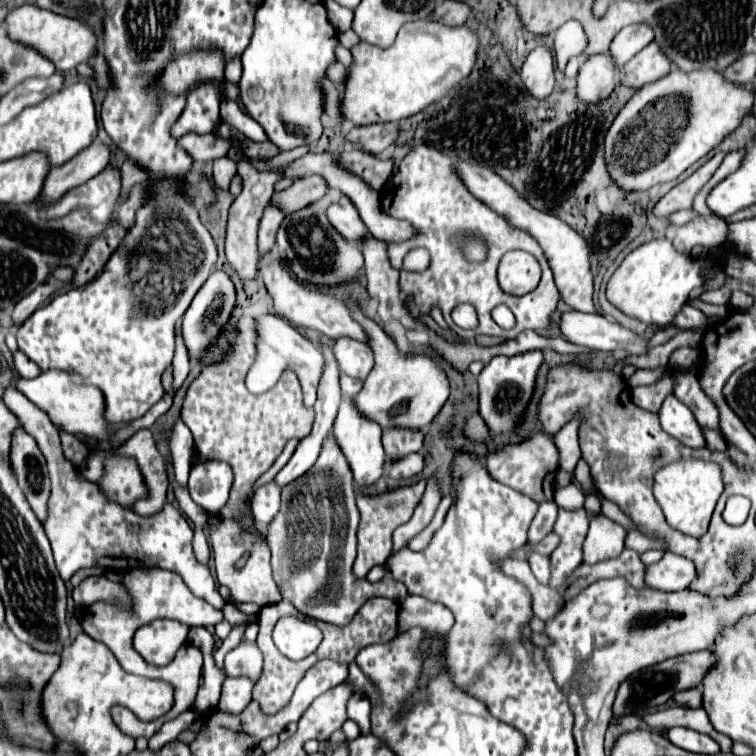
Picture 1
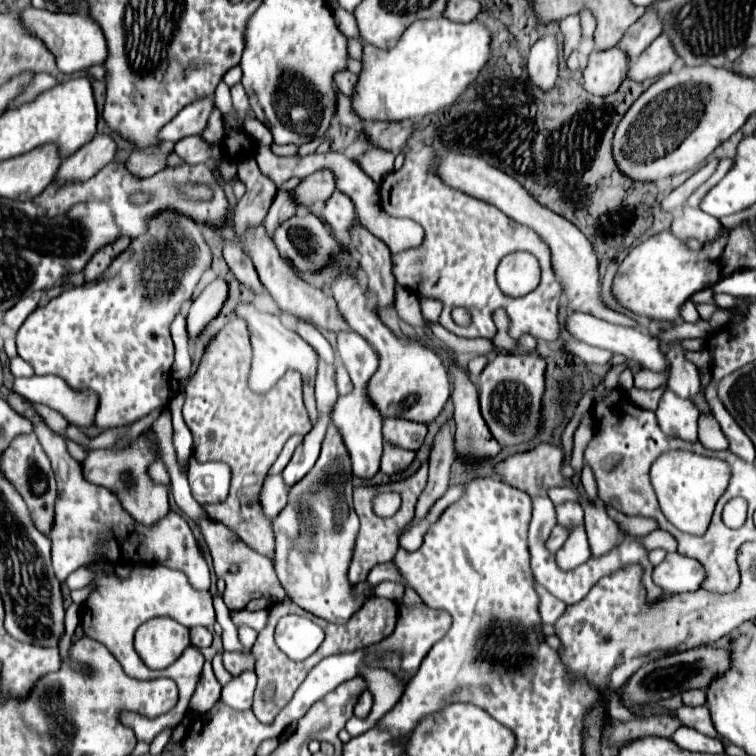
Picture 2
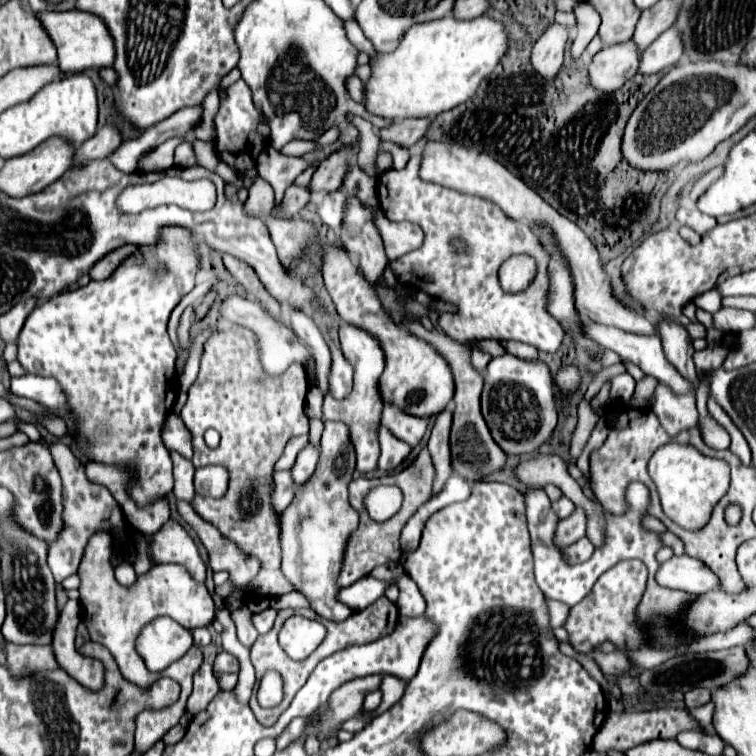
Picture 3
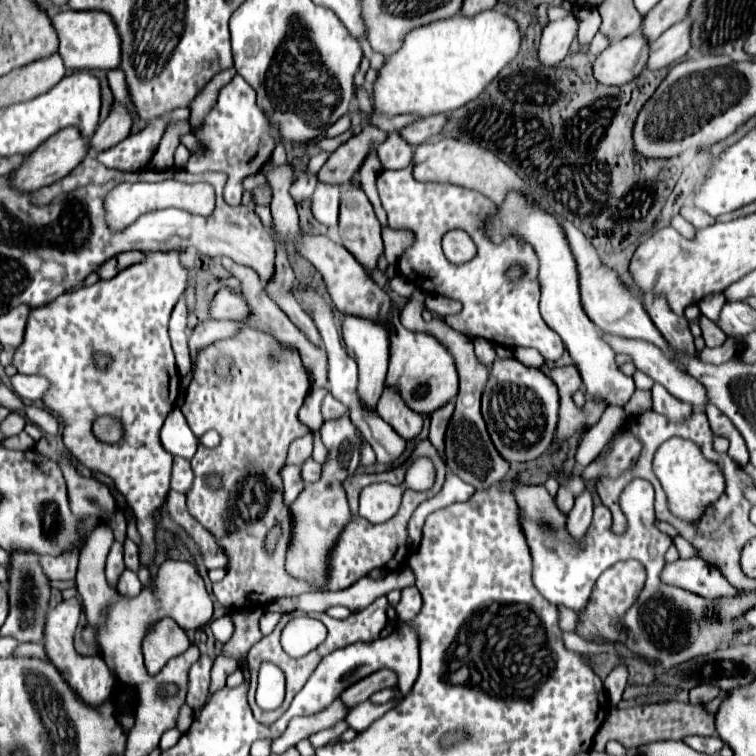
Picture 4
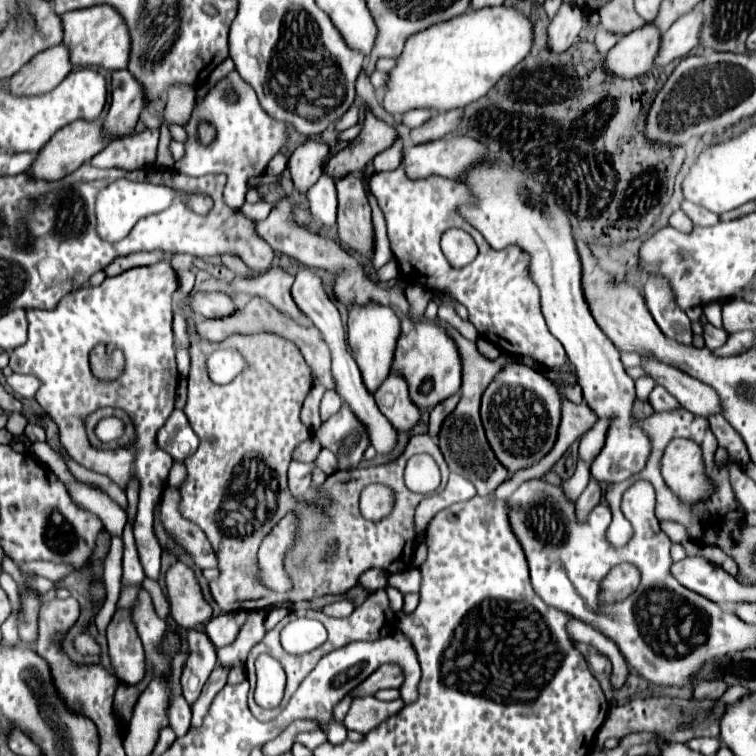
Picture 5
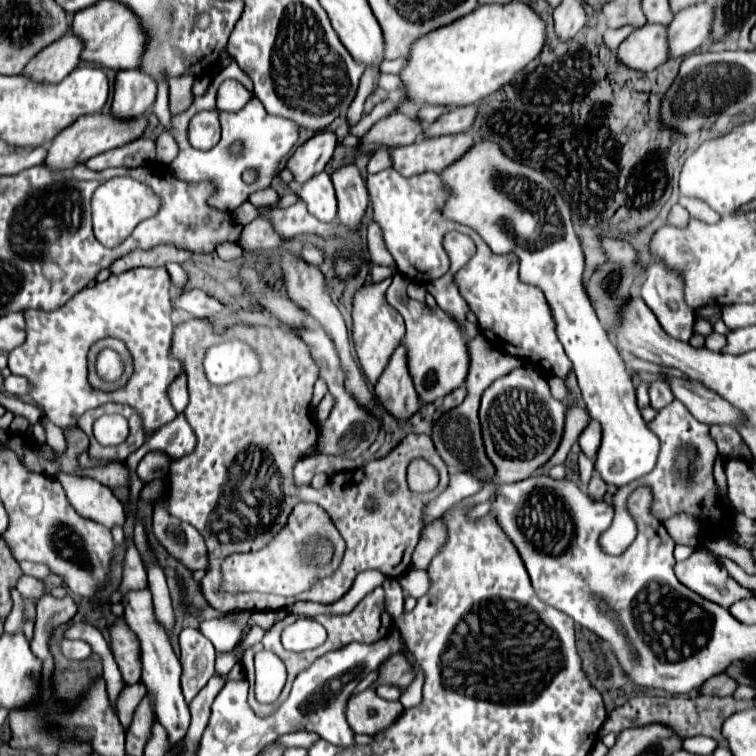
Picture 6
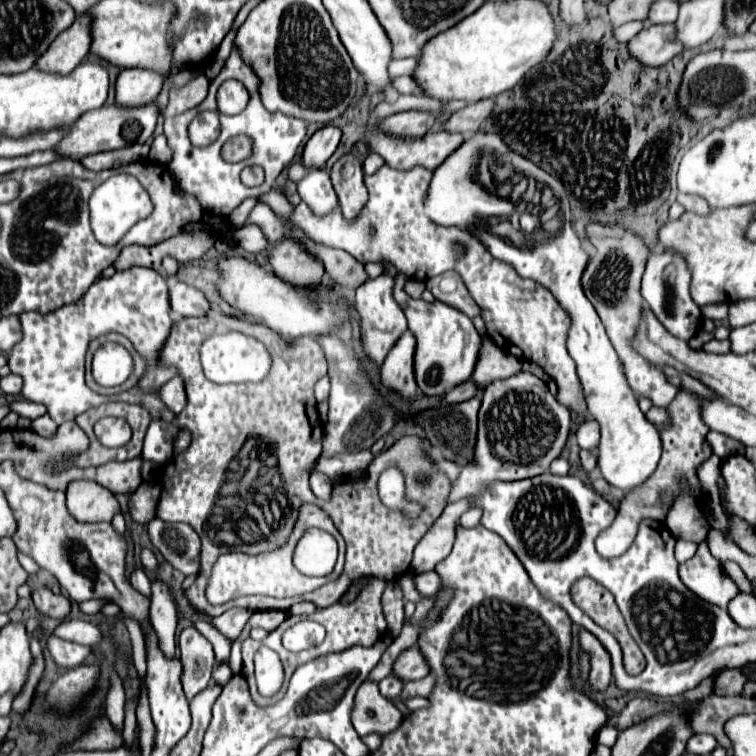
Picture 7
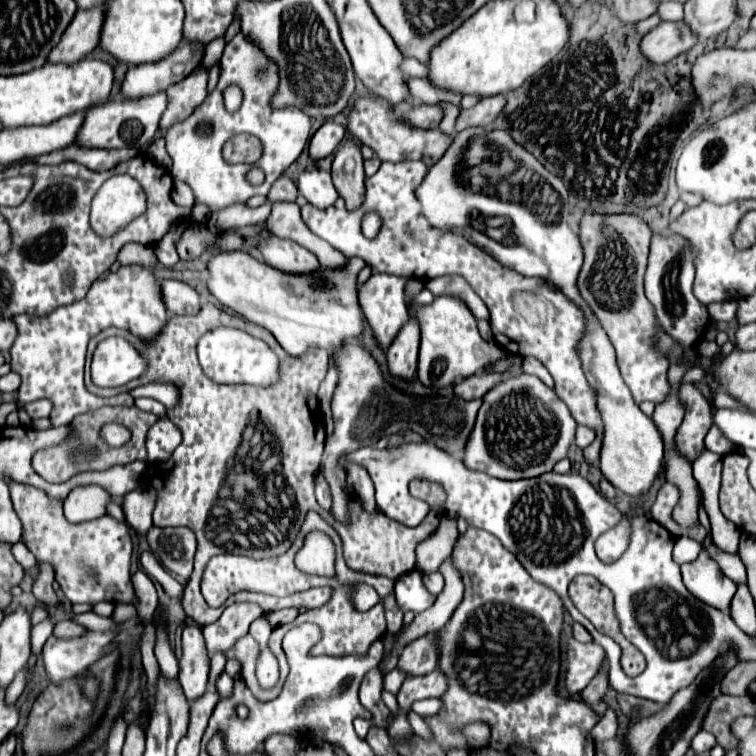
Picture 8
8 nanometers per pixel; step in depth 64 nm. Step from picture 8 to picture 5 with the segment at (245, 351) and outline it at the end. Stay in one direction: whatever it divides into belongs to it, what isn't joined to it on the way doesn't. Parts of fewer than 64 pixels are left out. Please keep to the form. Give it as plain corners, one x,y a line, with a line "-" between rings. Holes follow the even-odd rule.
216,350
208,358
208,374
216,384
228,384
246,366
236,350

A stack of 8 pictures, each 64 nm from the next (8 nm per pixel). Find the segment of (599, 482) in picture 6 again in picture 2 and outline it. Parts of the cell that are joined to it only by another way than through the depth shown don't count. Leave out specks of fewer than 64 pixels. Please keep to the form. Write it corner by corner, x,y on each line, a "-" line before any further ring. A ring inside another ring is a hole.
556,526
550,534
550,538
546,540
546,550
550,552
556,552
558,548
562,548
562,544
566,542
568,538
568,528
562,528
562,526

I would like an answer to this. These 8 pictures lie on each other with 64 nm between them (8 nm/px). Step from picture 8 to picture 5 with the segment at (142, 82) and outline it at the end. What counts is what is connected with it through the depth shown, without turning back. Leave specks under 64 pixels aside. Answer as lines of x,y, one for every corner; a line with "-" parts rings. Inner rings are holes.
128,70
112,72
112,104
104,120
104,134
116,140
132,134
144,108
144,92
134,76

